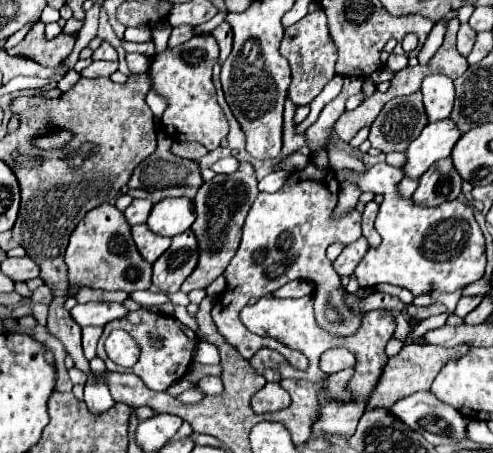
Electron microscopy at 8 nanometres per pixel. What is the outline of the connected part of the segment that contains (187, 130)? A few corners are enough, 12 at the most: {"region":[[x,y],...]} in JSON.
{"region":[[196,35],[154,55],[168,99],[162,129],[208,151],[228,135],[212,67],[218,43]]}

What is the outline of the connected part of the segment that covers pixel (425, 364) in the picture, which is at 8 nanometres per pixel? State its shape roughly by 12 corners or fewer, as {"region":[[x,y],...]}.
{"region":[[404,345],[388,357],[366,411],[426,391],[470,347]]}

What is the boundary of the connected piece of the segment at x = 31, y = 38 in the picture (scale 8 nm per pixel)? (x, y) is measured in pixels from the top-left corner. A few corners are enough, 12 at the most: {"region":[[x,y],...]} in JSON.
{"region":[[40,21],[16,45],[12,57],[56,67],[74,47],[74,37],[60,33],[46,39]]}

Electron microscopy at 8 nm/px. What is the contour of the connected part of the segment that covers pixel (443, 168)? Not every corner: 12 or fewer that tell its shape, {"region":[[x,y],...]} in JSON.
{"region":[[450,157],[420,177],[414,203],[436,207],[462,191]]}

